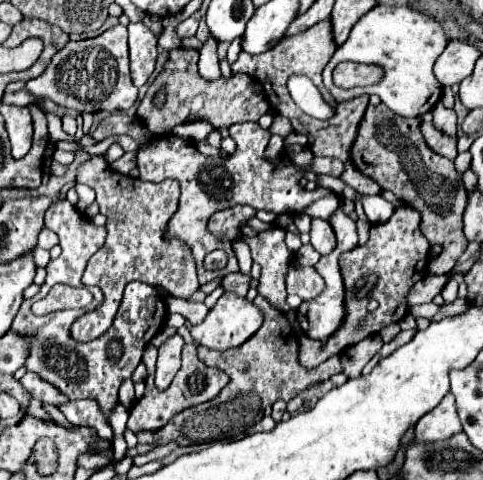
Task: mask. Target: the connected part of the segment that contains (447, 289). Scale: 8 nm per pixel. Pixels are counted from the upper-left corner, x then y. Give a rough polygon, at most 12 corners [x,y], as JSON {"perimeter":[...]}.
{"perimeter":[[449,278],[441,292],[445,303],[456,300],[460,278]]}

